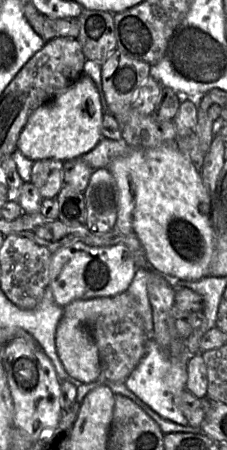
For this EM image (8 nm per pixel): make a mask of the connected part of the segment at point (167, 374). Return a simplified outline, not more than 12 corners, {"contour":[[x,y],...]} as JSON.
{"contour":[[149,338],[125,380],[161,417],[183,426],[187,368]]}

